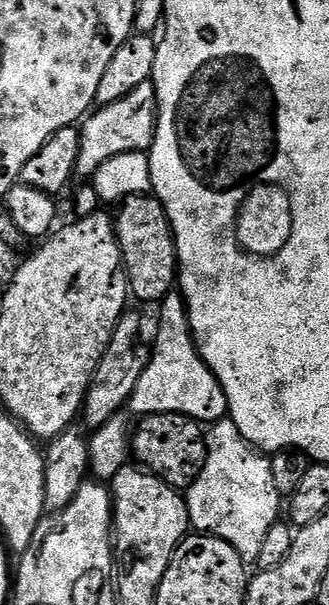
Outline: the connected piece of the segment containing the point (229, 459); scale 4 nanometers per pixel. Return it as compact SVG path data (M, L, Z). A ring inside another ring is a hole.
M229 417L213 422L205 434L204 467L185 496L191 528L199 534L224 539L244 561L257 562L264 536L277 524L282 504L273 482L270 457L249 445Z

